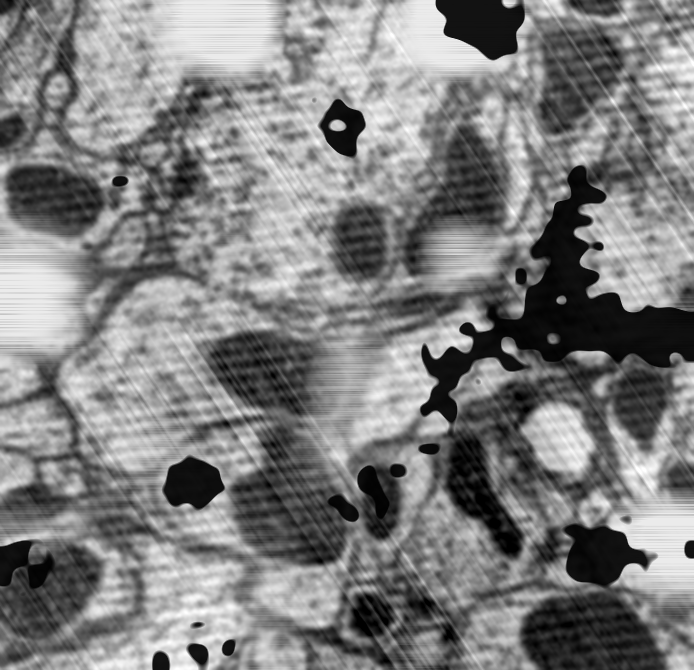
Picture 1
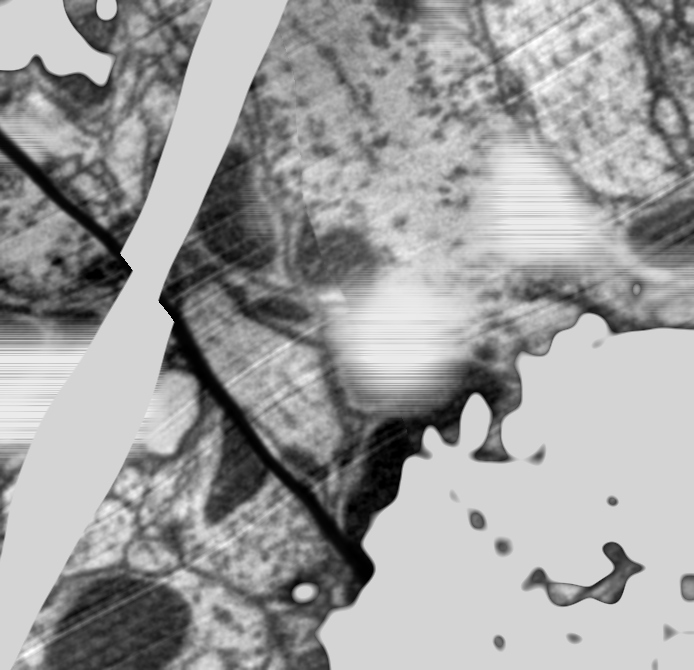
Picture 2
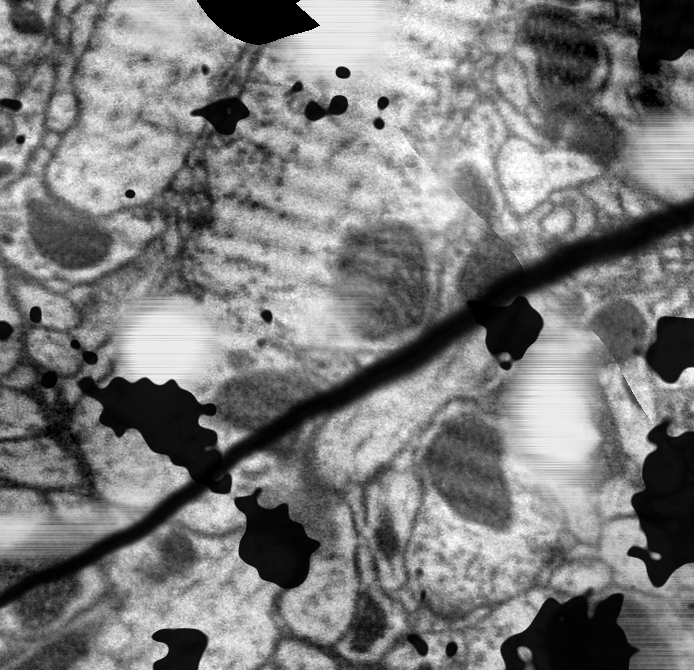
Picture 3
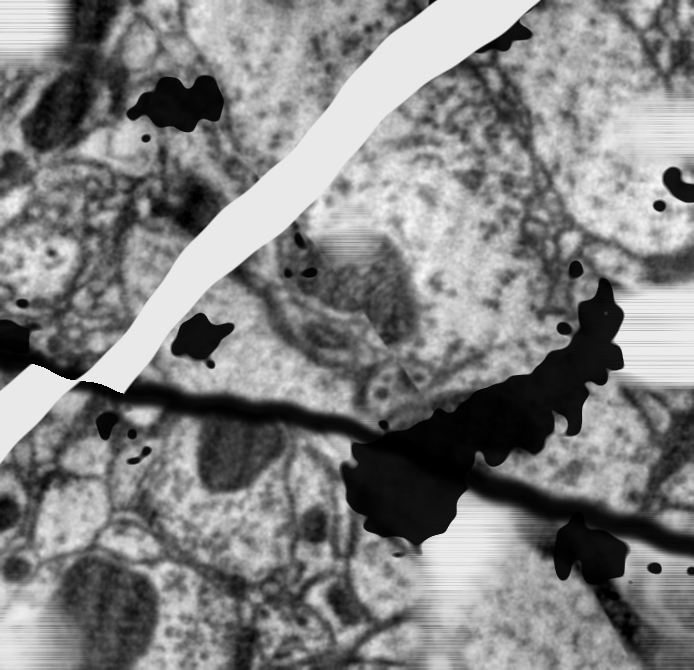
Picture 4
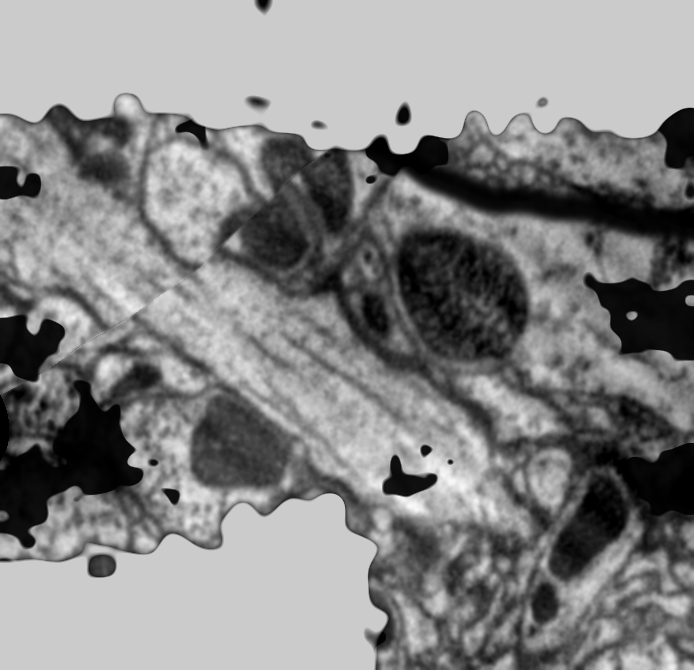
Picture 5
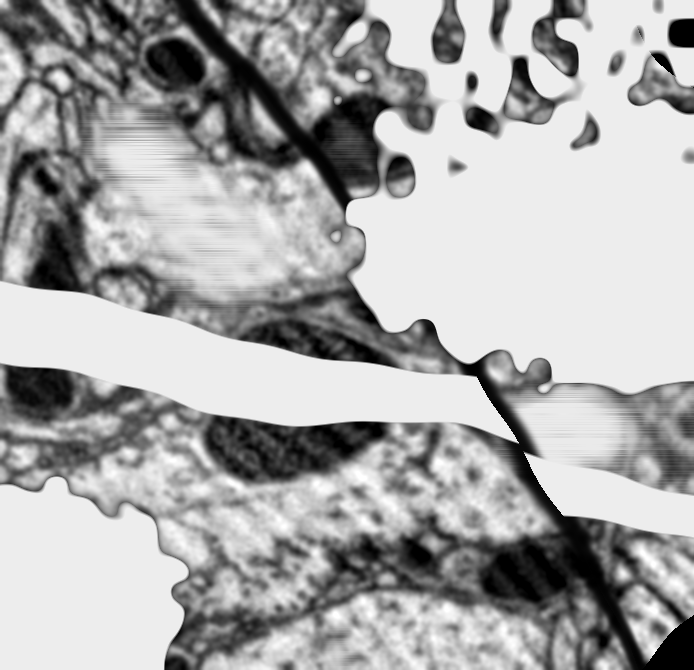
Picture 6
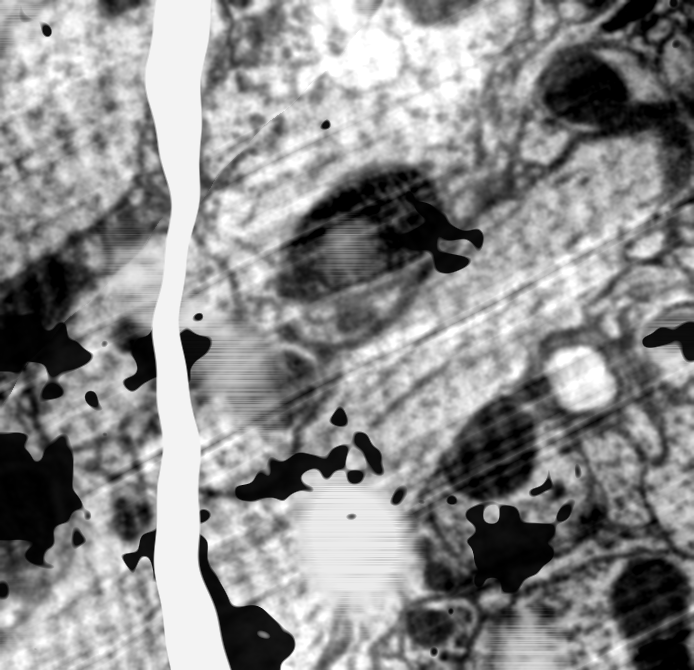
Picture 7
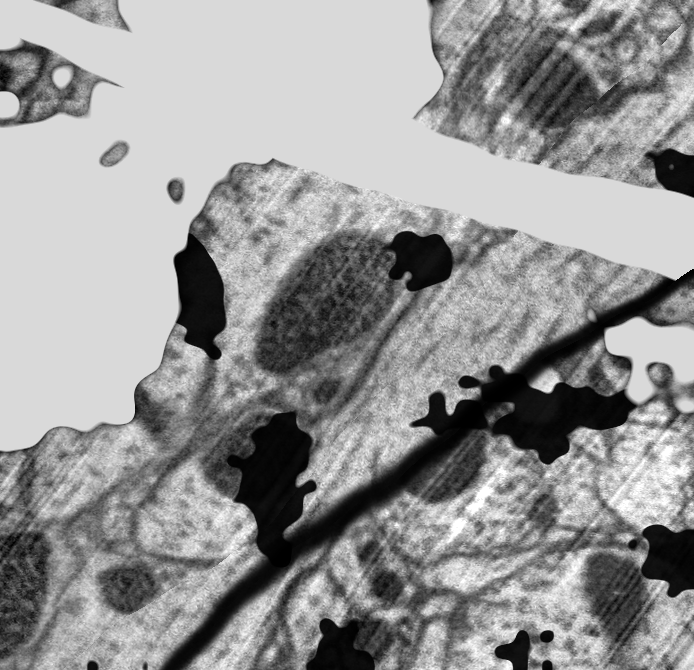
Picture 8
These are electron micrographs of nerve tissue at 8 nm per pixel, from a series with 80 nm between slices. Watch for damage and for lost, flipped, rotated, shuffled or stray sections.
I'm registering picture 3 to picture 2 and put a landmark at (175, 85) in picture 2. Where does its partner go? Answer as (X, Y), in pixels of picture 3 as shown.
(468, 104)

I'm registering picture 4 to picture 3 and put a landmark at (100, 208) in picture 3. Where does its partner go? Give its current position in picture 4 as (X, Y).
(642, 234)

